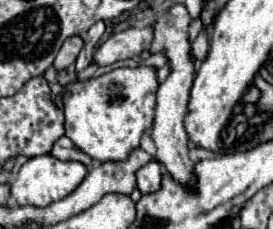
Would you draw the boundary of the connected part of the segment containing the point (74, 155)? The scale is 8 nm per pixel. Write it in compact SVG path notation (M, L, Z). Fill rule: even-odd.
M59 137L57 141L55 141L55 145L53 145L53 149L51 149L51 153L49 155L53 155L55 159L59 159L59 161L81 161L81 163L85 163L85 165L91 165L91 157L89 155L85 155L69 137Z

